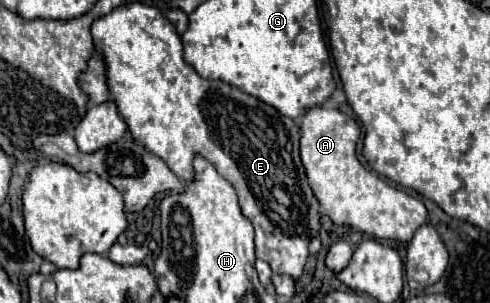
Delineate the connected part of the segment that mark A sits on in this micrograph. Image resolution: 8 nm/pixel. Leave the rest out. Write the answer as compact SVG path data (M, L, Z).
M328 107L306 109L300 117L300 159L312 193L336 225L348 225L376 239L410 241L412 233L426 223L428 211L424 203L362 167L356 157L360 129L352 117L348 121L346 117L342 111Z

